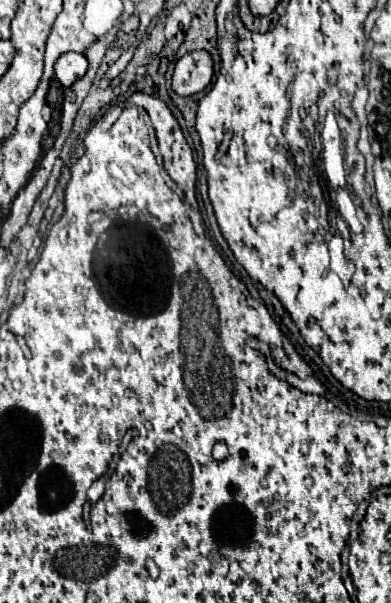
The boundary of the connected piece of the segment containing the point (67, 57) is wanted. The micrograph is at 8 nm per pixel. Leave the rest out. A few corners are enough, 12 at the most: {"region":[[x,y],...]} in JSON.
{"region":[[79,52],[63,54],[55,76],[65,88],[87,72],[87,58]]}

